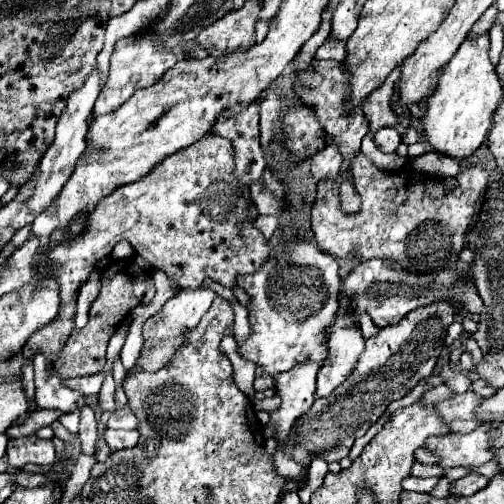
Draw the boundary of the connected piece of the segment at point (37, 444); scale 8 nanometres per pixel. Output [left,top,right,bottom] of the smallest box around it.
[6,435,56,469]

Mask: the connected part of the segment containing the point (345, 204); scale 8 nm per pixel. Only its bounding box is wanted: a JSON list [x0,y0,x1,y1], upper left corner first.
[340,181,360,213]

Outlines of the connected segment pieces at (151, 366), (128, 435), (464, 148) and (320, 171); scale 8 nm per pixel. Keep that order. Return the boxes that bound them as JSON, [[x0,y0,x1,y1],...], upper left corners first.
[[142,287,216,371],[104,429,140,451],[422,33,502,159],[312,143,344,181]]

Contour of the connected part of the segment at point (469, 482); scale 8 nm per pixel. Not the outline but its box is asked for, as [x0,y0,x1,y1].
[450,473,488,495]

